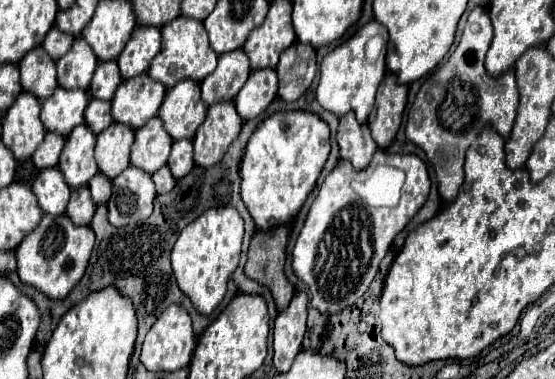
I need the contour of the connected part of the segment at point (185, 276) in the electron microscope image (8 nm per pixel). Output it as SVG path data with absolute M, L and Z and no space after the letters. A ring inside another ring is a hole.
M210 208L204 214L200 214L194 222L190 222L178 236L174 248L172 248L172 268L178 282L178 288L192 300L194 308L200 314L210 314L224 298L226 284L232 272L236 270L240 262L240 248L242 248L242 234L244 234L244 222L240 214L234 208Z

